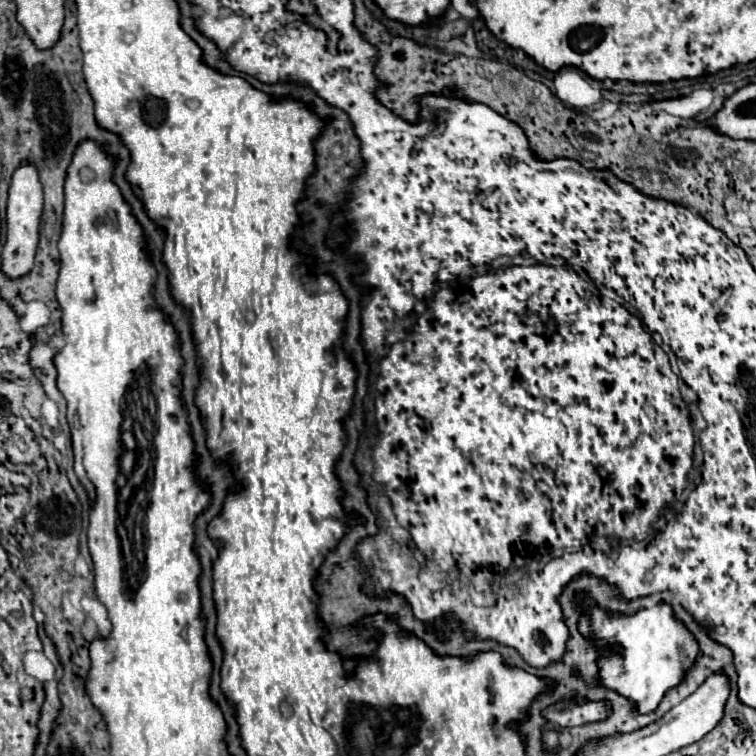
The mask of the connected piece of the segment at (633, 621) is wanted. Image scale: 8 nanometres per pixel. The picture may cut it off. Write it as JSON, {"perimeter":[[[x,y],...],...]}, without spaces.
{"perimeter":[[[664,602],[644,608],[634,616],[608,616],[602,608],[592,606],[580,620],[580,632],[598,642],[598,646],[604,646],[606,642],[622,644],[622,654],[600,658],[600,680],[604,686],[630,698],[642,714],[656,710],[662,696],[680,684],[682,676],[694,664],[698,654],[696,640],[684,628],[684,624],[674,618],[672,608]]]}

